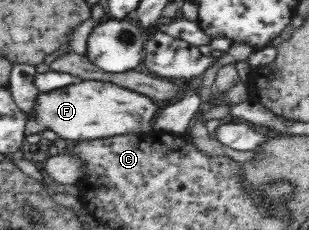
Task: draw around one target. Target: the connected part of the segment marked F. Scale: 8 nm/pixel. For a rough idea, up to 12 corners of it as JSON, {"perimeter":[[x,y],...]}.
{"perimeter":[[111,82],[40,92],[25,135],[153,133],[161,104]]}

